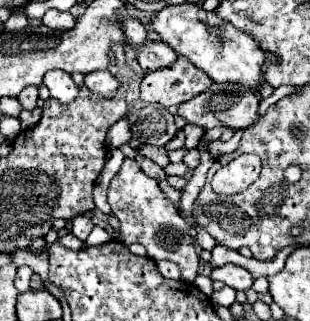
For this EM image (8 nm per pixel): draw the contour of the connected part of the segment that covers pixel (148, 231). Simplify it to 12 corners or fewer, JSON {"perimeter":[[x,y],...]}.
{"perimeter":[[126,159],[108,203],[120,241],[194,281],[190,227],[156,179]]}

